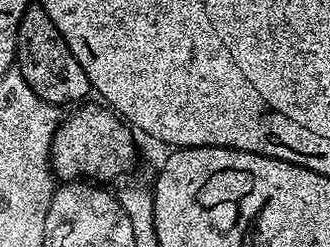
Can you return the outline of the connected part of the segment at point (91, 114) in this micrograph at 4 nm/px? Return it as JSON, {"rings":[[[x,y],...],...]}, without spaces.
{"rings":[[[87,103],[85,106],[78,106],[73,109],[74,112],[70,117],[63,119],[61,123],[58,125],[58,129],[54,132],[54,141],[52,142],[52,146],[50,147],[50,166],[55,175],[55,177],[61,178],[63,181],[69,182],[72,180],[80,180],[86,182],[110,182],[106,180],[114,180],[117,176],[122,176],[125,172],[130,172],[134,168],[134,159],[138,156],[138,148],[134,145],[134,136],[129,127],[124,123],[123,117],[115,114],[109,107],[102,106],[103,108],[97,108],[96,105]]]}

